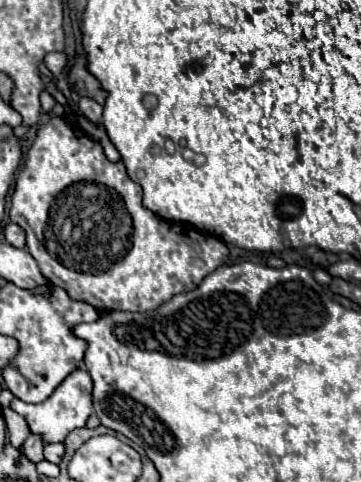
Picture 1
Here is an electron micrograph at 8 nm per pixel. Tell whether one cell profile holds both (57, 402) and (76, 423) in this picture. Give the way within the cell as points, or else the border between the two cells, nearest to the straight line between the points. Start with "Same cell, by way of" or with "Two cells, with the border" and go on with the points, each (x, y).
Same cell, by way of (53, 420)

